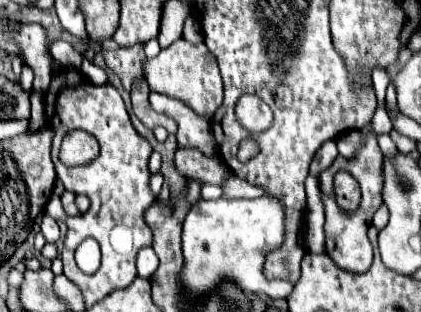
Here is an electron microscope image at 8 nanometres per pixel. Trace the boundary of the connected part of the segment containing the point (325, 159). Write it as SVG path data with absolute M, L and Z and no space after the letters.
M326 141L318 153L314 155L314 161L312 161L312 167L310 167L310 175L318 175L322 173L322 169L328 169L332 165L332 161L336 159L338 155L338 149L336 149L336 141Z

